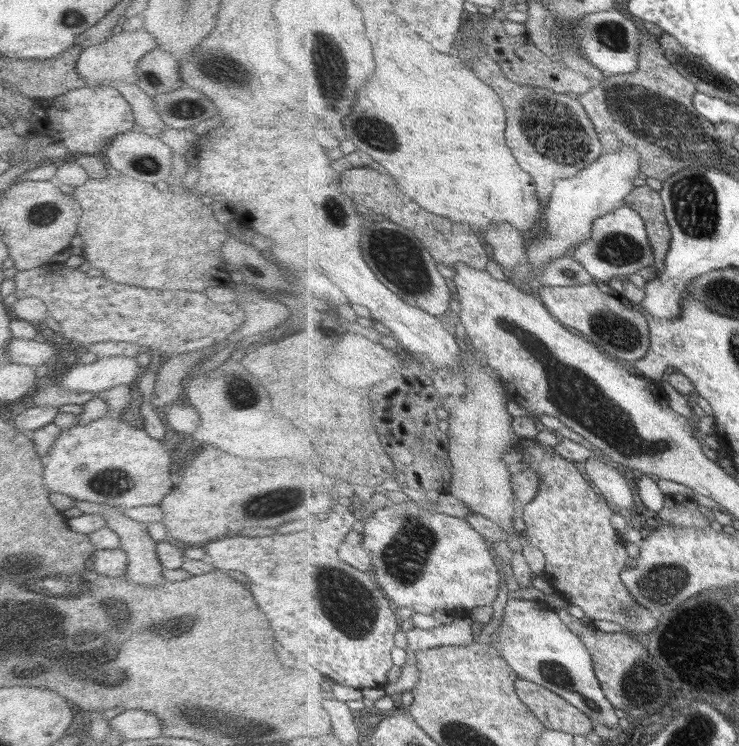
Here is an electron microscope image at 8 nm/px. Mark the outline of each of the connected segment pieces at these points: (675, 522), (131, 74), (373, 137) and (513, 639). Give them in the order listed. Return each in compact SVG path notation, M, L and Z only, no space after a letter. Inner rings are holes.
M681 493L666 495L665 506L660 510L659 516L666 525L701 528L711 526L711 516L703 513L691 497Z
M143 28L131 32L122 30L120 33L110 34L105 41L97 45L84 43L75 64L77 75L85 80L87 87L111 86L111 81L137 84L137 62L143 54L157 46L153 35ZM105 81L107 81L107 84L105 84Z
M359 8L361 13L363 14L363 22L365 22L365 34L367 34L367 38L371 40L371 44L373 44L373 56L375 56L375 64L377 64L377 70L375 70L375 76L371 76L371 82L369 82L369 86L365 86L361 92L359 92L359 100L357 100L357 104L353 106L353 114L349 114L345 120L343 120L343 126L345 126L345 130L347 130L347 134L349 134L349 138L357 144L357 148L359 150L363 150L367 154L370 154L374 160L380 163L388 173L396 180L397 188L400 189L403 193L406 193L407 196L410 196L418 202L425 210L432 212L433 214L437 214L439 216L447 216L447 218L451 218L453 222L469 222L475 226L478 231L481 231L485 228L489 228L491 224L499 224L499 222L509 222L509 224L513 224L517 230L524 233L526 236L531 235L531 228L535 226L535 224L539 224L539 218L541 218L541 214L544 214L545 205L539 201L539 196L537 196L537 186L535 186L535 180L533 180L533 176L531 174L527 174L519 164L517 164L517 160L515 160L515 156L511 154L511 148L507 146L507 140L505 140L505 128L507 128L507 115L506 108L503 104L502 97L499 96L498 92L495 92L494 88L491 88L491 85L487 84L487 82L483 82L481 78L477 77L472 67L468 62L462 62L459 57L457 57L453 53L444 53L437 52L437 50L433 50L431 48L431 42L429 40L425 40L415 28L411 28L411 24L403 24L403 16L399 16L399 12L397 14L393 14L391 12L391 8L387 8L387 12L377 12L375 16L367 16L365 12L363 12L363 8Z
M508 598L503 625L492 634L491 644L521 679L552 690L585 712L595 725L619 728L621 720L615 714L614 704L603 692L587 645L564 623L559 611L537 600Z

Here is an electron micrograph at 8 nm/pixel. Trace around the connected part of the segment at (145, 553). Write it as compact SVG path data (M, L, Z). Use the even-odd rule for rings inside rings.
M75 501L74 507L88 515L101 515L101 518L105 521L105 526L111 529L111 531L119 537L120 548L125 551L126 558L128 559L124 581L129 583L133 582L140 586L159 586L159 584L165 584L166 580L163 578L163 575L161 575L165 568L158 562L155 550L156 542L151 540L145 523L135 521L130 517L123 515L121 508L107 506L105 504Z

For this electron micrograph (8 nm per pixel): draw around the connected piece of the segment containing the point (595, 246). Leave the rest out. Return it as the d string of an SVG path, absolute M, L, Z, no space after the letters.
M627 204L595 220L589 240L573 247L570 256L579 262L599 282L609 284L619 277L638 273L641 268L654 267L654 248L649 240L646 221Z

